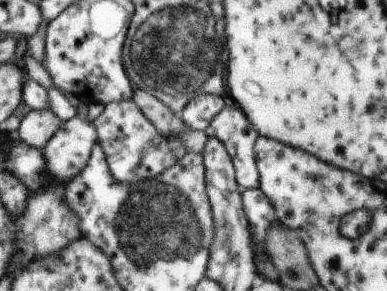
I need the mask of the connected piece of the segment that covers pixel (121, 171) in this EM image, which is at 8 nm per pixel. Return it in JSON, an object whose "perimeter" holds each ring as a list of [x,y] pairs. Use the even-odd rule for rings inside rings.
{"perimeter":[[[132,99],[105,104],[104,111],[94,121],[94,124],[99,130],[99,144],[106,153],[112,176],[120,184],[136,184],[140,180],[154,178],[178,162],[172,150],[168,148],[168,139],[160,134],[159,129],[144,116],[143,110]]]}

